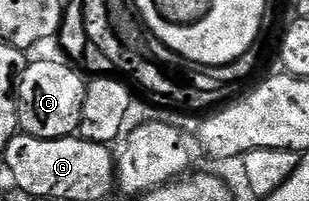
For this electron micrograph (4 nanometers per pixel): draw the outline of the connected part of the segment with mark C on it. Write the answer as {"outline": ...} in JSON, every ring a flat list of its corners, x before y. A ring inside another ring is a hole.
{"outline":[[36,60,29,61,26,72,18,80,18,101,20,104,20,130,23,133,34,136,35,138,70,138,73,137,80,129,80,121,82,120,82,104,84,103,84,87,86,85,85,79,80,79,80,74,67,61,59,60,60,62,36,62]]}

